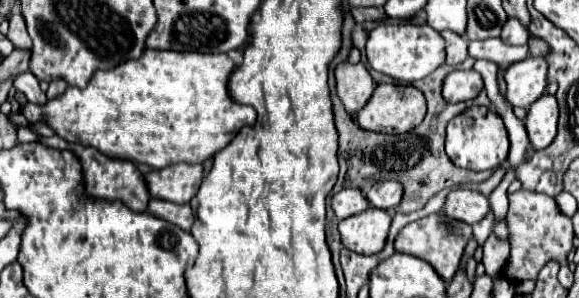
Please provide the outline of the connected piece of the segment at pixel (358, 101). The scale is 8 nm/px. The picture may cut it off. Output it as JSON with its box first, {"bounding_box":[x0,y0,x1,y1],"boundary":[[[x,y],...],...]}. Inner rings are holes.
{"bounding_box":[335,61,373,113],"boundary":[[[349,61],[339,63],[335,67],[337,79],[337,95],[343,101],[347,113],[357,113],[373,95],[373,79],[363,63],[351,65]]]}

